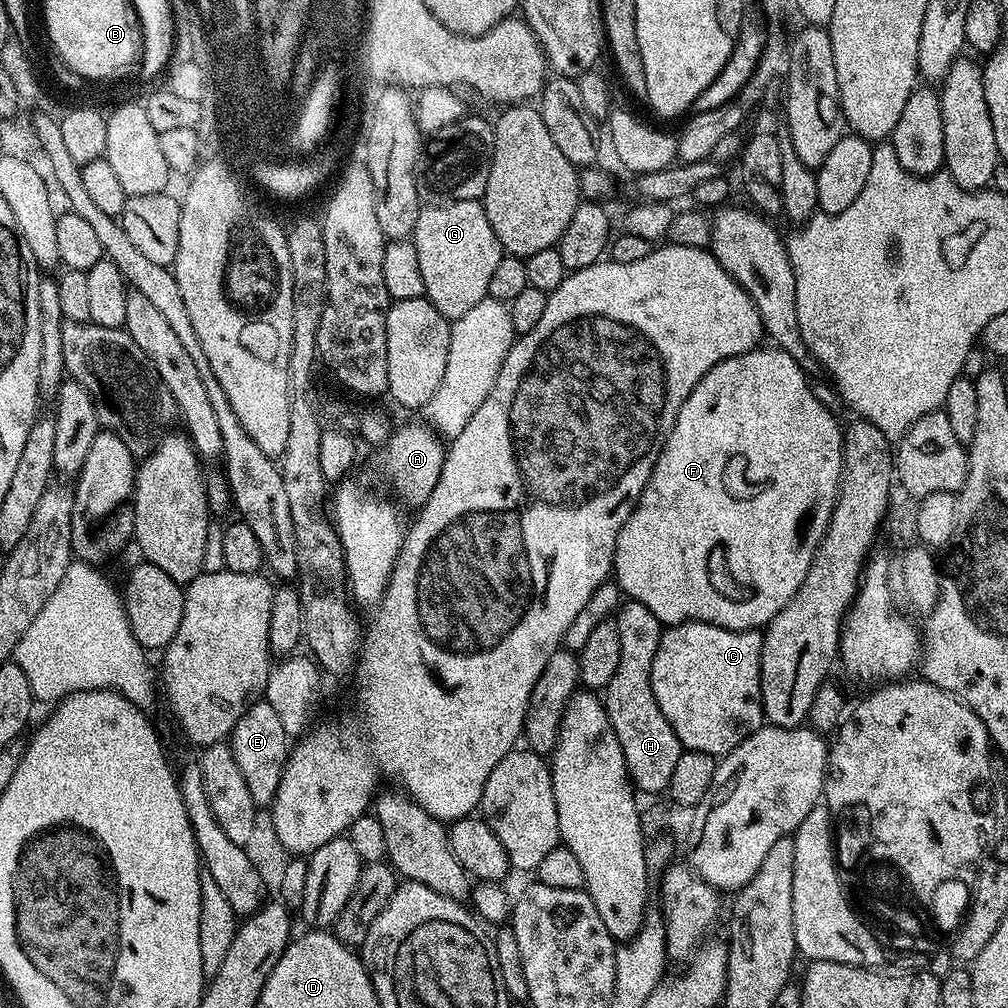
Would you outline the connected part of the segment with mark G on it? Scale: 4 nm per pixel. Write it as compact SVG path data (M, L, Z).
M480 200L436 202L431 206L421 207L418 222L410 239L418 250L418 266L422 270L424 296L448 321L458 319L462 314L466 314L466 310L478 306L478 302L486 299L490 277L494 275L494 269L498 266L502 249Z

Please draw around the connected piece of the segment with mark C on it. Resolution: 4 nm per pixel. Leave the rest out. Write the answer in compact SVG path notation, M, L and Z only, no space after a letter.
M689 622L686 624L674 624L665 627L660 634L658 642L658 654L654 654L654 666L650 670L650 682L654 690L654 698L658 702L658 710L666 716L666 722L678 734L681 749L690 752L705 752L717 758L723 758L728 752L733 752L750 734L754 734L760 728L765 727L764 707L760 697L760 655L764 649L764 632L760 630L745 630L736 632L730 627L721 626L720 624L698 624Z

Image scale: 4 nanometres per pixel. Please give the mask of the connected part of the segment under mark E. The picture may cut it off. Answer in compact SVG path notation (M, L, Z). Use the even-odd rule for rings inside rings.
M263 698L250 706L250 710L246 710L246 714L242 714L242 718L238 718L234 726L230 747L234 762L238 762L238 770L242 770L242 778L250 790L250 798L254 798L257 809L267 809L278 794L278 782L282 782L290 751L290 738L286 730L282 730L282 721L278 718L274 706L270 706Z

